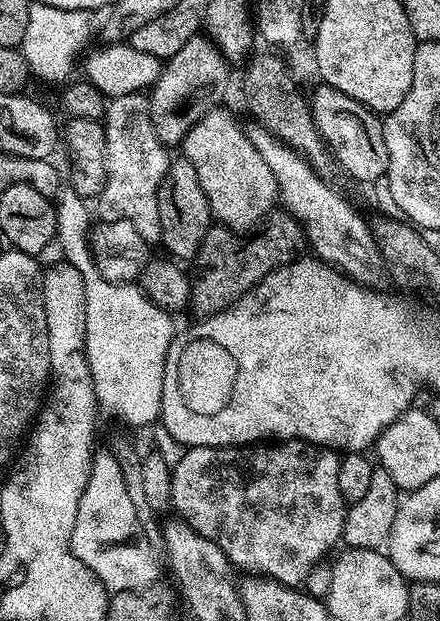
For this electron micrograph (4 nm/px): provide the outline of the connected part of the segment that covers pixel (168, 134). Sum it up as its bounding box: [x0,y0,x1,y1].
[149,34,229,146]

